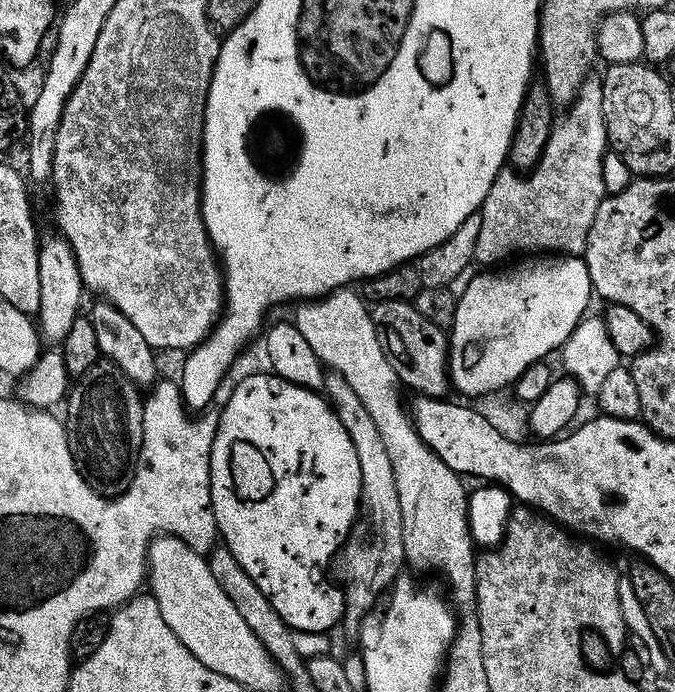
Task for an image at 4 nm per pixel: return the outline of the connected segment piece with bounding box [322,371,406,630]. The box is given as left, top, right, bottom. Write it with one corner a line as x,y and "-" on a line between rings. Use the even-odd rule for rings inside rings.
333,371
325,375
322,392
331,404
338,422
342,422
342,430
350,434
350,442
354,442
354,454
358,454
360,521
338,552
339,583
343,585
344,594
342,624
343,627
356,630
364,623
365,616
377,607
381,597
391,589
396,577
401,575
403,568
400,567
405,567
402,502
398,502
398,486
394,482
390,454
386,454
386,442
382,442
382,434
378,434
378,426
374,426
374,418
370,418
366,406
362,406
362,398
350,390
350,382
346,382
346,378

